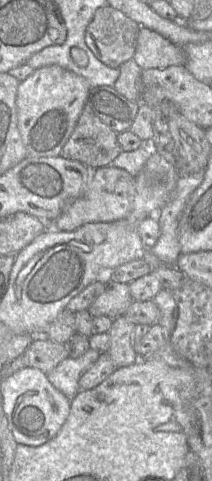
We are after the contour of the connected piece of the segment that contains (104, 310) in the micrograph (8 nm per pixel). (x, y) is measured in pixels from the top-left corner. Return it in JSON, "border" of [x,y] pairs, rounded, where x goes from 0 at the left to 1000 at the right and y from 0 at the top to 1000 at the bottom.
{"border":[[[509,582],[491,605],[415,640],[439,657],[509,657],[528,663],[585,655],[632,624],[613,611],[608,593]]]}

